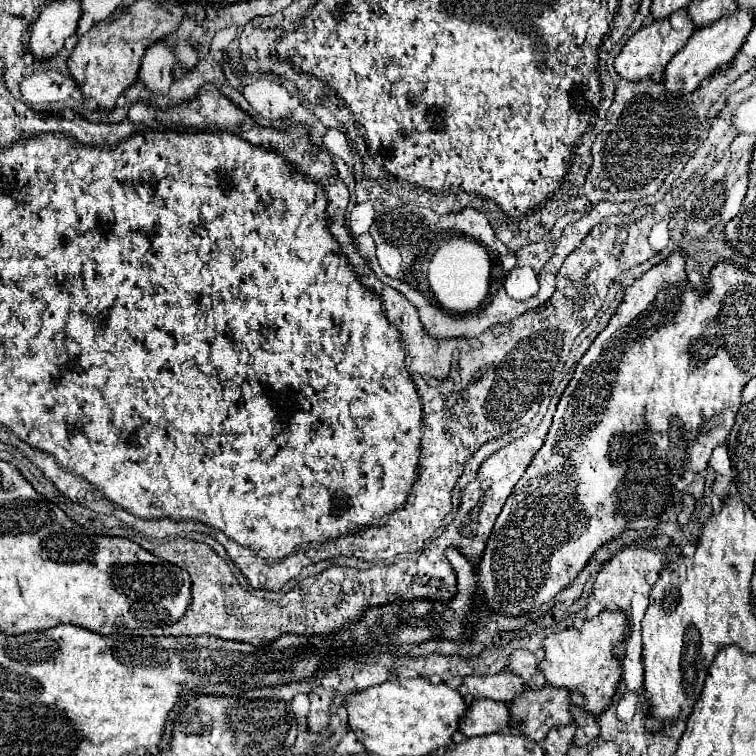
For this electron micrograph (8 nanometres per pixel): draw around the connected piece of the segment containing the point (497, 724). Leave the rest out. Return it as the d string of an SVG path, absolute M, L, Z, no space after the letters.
M479 699L469 707L465 719L461 721L461 733L465 733L467 737L499 733L507 729L509 723L511 723L511 717L509 717L507 703Z

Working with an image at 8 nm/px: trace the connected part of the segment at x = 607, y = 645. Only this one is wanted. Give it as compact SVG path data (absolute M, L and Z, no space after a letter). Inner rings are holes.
M601 611L595 619L585 619L575 623L569 629L559 629L557 633L549 633L543 639L543 651L545 657L539 663L541 673L545 675L547 683L553 687L567 687L571 691L571 703L585 707L585 711L593 713L593 715L601 715L613 701L613 695L617 691L617 683L623 681L623 653L619 651L619 643L625 643L629 635L629 623L625 619L625 613L621 611Z

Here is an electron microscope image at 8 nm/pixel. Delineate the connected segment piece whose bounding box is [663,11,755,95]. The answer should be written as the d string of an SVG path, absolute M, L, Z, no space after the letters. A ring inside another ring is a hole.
M735 11L733 15L721 17L721 19L717 19L717 23L713 23L713 25L701 29L701 31L695 31L689 37L687 45L681 51L677 51L673 55L673 59L667 63L665 75L663 75L665 87L669 91L681 93L681 95L693 93L707 75L715 73L721 65L729 63L737 55L737 51L741 49L743 39L751 31L753 23L755 23L755 19L753 19L753 13L751 11Z

